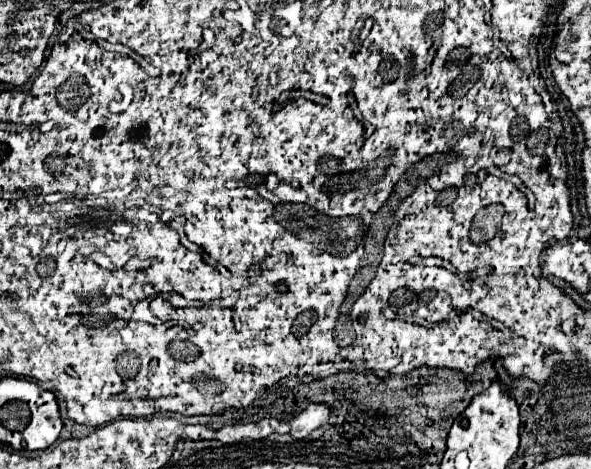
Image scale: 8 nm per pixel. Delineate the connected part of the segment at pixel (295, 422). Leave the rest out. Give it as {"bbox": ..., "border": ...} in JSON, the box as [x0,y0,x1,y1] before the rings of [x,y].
{"bbox":[288,403,329,439],"border":[[[319,403],[319,405],[309,405],[305,411],[292,417],[288,424],[290,425],[290,435],[293,439],[305,439],[311,431],[315,431],[319,425],[323,425],[329,419],[329,407]]]}

